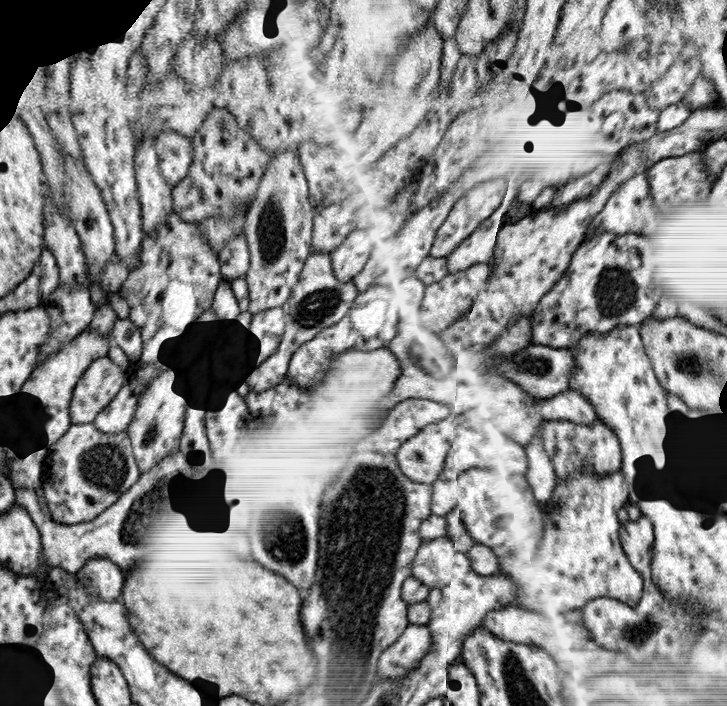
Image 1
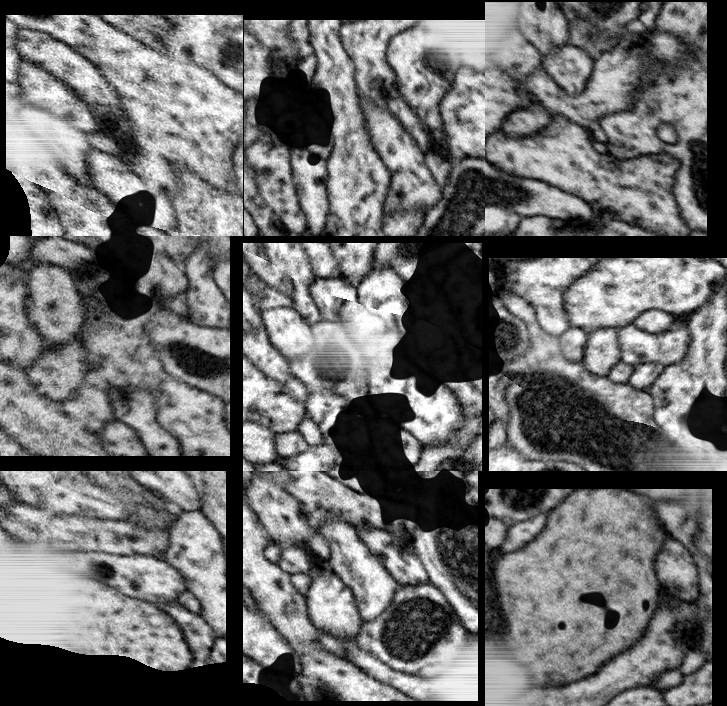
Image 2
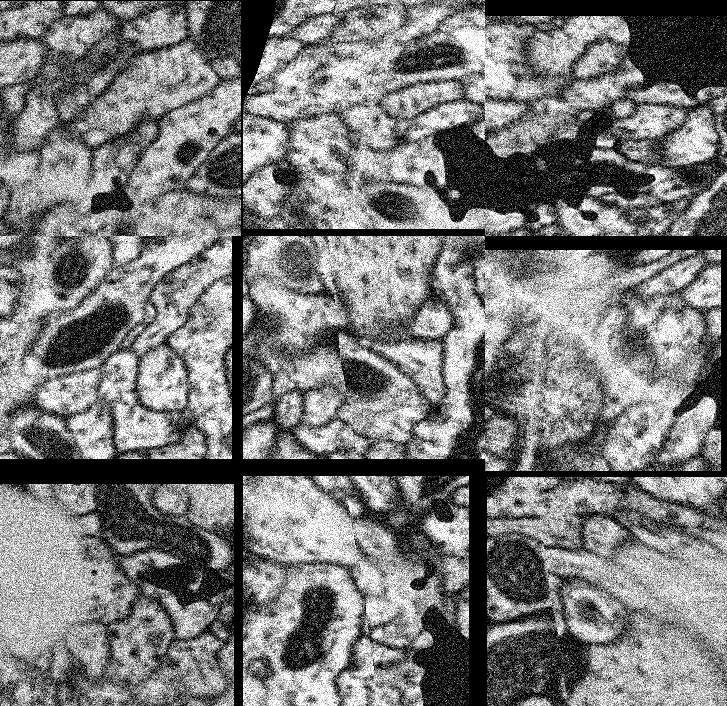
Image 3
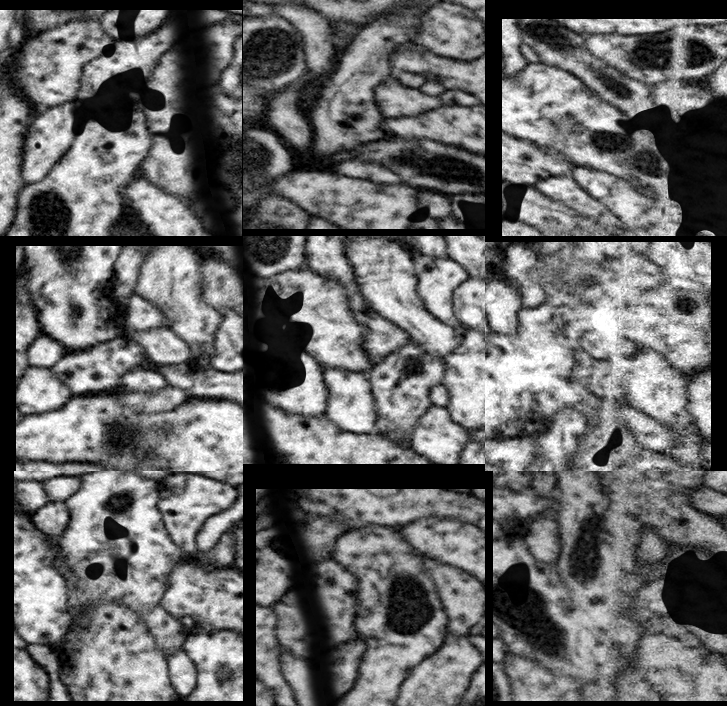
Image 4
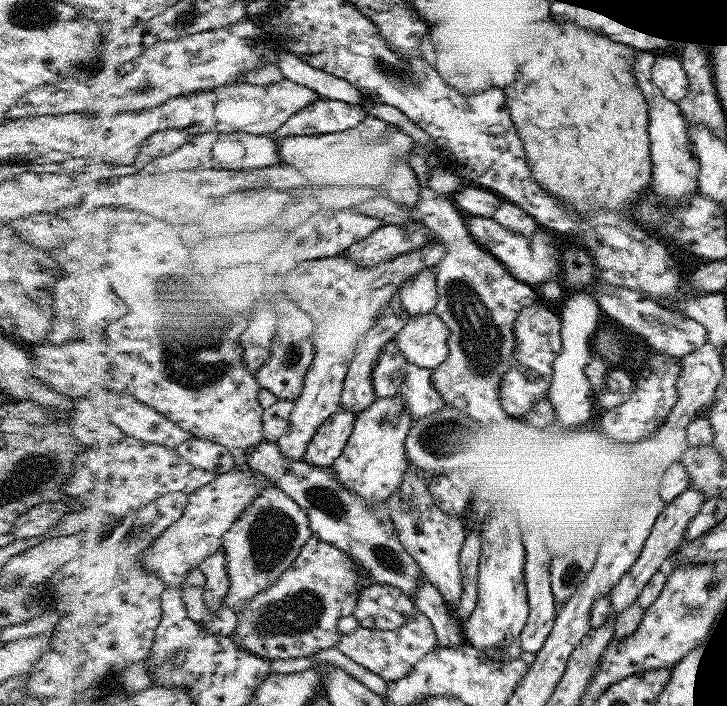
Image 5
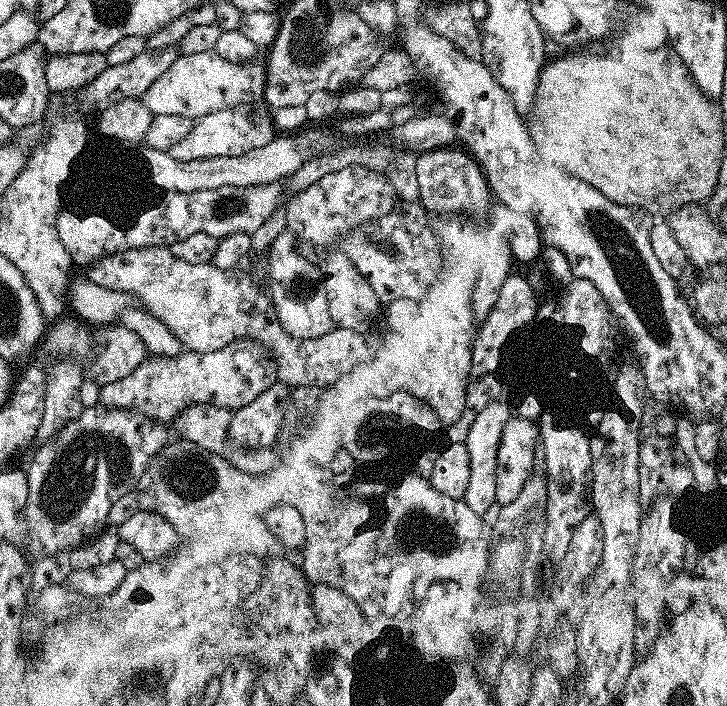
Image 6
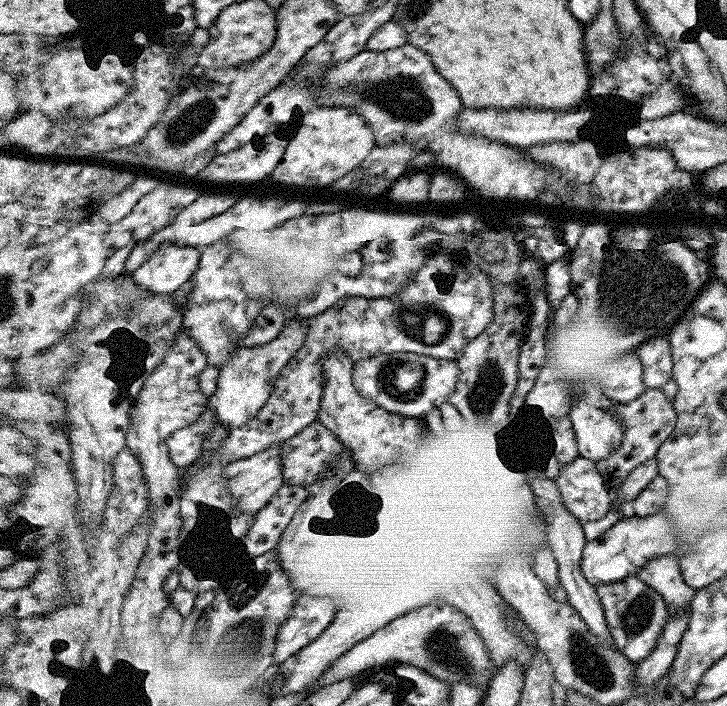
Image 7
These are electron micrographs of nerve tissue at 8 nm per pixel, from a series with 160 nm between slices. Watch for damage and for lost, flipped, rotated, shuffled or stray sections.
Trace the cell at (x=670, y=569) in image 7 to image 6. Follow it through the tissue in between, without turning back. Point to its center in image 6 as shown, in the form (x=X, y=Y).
(x=65, y=73)

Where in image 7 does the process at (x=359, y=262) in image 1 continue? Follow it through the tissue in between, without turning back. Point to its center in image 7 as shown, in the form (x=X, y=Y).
(x=169, y=269)

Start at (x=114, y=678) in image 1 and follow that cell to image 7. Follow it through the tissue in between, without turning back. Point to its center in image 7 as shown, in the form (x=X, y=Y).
(x=583, y=4)

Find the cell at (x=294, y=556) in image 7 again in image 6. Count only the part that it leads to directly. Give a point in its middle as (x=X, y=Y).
(x=231, y=378)

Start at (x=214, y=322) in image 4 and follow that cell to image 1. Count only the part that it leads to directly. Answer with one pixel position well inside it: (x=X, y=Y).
(x=438, y=562)

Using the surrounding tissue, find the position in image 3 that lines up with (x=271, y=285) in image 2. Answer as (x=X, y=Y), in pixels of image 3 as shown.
(x=665, y=335)

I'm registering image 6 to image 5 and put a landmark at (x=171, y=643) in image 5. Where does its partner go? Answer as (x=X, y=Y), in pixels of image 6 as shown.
(x=56, y=579)

